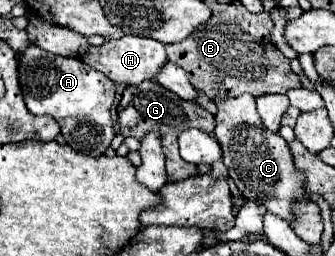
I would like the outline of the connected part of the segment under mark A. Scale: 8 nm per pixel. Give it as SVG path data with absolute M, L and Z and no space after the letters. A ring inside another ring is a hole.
M32 44L20 54L20 86L28 110L32 114L54 116L66 144L76 152L98 158L110 148L116 136L110 114L116 88L102 72L84 64L80 58L56 56Z

